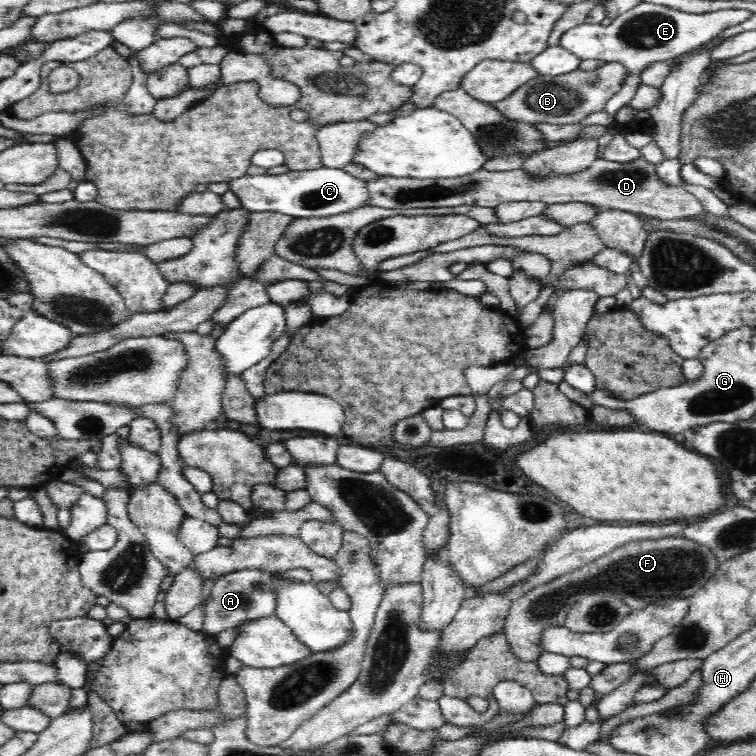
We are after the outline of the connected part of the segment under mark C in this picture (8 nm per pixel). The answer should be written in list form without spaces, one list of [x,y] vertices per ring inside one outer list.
[[[320,167],[308,171],[289,170],[278,175],[244,176],[229,183],[229,190],[250,212],[276,212],[294,218],[319,218],[353,212],[367,206],[367,182],[343,169]]]

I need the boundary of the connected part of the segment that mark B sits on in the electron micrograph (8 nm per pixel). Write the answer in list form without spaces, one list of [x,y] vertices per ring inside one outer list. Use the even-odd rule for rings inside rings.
[[[605,62],[596,71],[576,69],[568,74],[558,76],[539,75],[520,86],[516,92],[510,94],[500,102],[493,105],[510,120],[538,124],[576,124],[590,116],[593,112],[602,110],[606,103],[624,88],[628,78],[626,67],[619,62]]]

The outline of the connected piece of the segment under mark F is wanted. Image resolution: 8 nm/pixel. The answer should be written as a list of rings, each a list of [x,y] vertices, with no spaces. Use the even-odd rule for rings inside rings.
[[[679,535],[659,539],[630,541],[603,554],[572,572],[530,589],[516,598],[508,610],[503,633],[511,652],[522,662],[539,658],[542,649],[542,632],[550,626],[565,626],[570,608],[590,594],[615,596],[631,609],[648,605],[668,606],[675,600],[689,599],[708,582],[718,570],[719,560],[705,546]]]

